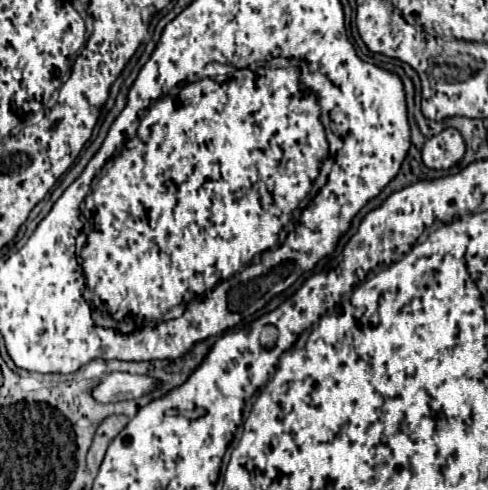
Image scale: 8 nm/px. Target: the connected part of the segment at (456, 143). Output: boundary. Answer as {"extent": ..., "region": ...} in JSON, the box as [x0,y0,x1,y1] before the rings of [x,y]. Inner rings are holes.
{"extent":[423,129,465,169],"region":[[[443,129],[423,145],[423,163],[429,169],[449,169],[465,153],[463,137],[457,129]]]}

